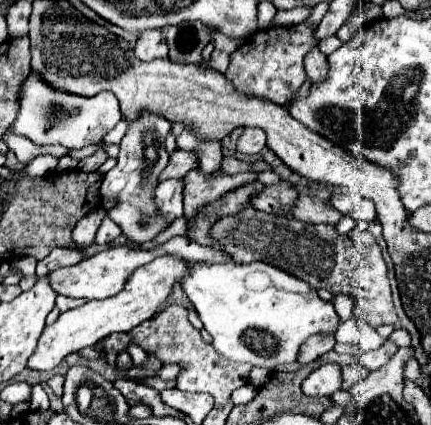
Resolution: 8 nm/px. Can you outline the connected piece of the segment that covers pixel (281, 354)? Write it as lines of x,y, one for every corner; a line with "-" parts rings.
189,263
181,289
213,337
213,345
217,343
217,351
231,361
245,361
267,369
273,369
277,363
295,363
299,347
309,335
335,333
339,325
333,303
325,303
309,283
267,263

